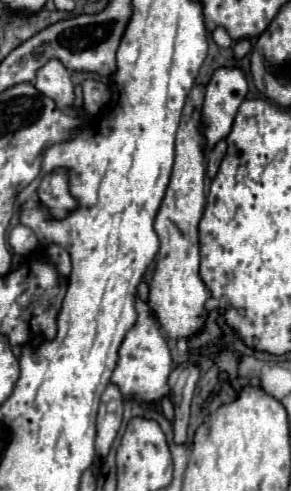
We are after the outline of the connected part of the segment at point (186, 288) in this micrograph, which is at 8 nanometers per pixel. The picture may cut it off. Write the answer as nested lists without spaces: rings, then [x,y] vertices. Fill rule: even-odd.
[[[194,86],[184,104],[184,114],[176,132],[176,160],[172,178],[158,210],[154,230],[160,238],[160,254],[156,256],[156,270],[150,282],[148,306],[152,308],[156,322],[166,332],[170,340],[188,340],[204,330],[208,310],[206,300],[210,298],[204,286],[198,264],[200,264],[200,244],[198,244],[198,222],[204,214],[204,138],[200,136],[200,112],[204,102],[204,88]]]

